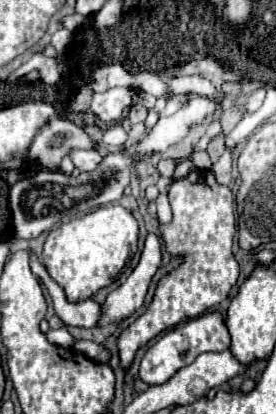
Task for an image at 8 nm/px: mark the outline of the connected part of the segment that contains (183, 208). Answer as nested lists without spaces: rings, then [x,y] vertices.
[[[193,169],[187,177],[175,179],[169,187],[169,203],[173,209],[173,219],[167,225],[159,225],[159,237],[169,255],[181,257],[181,265],[167,273],[155,289],[153,301],[141,317],[137,317],[127,329],[117,337],[119,365],[129,371],[135,353],[155,335],[203,315],[213,305],[221,303],[231,287],[237,283],[239,265],[233,257],[233,235],[235,235],[235,199],[229,187],[219,185],[211,171]]]

